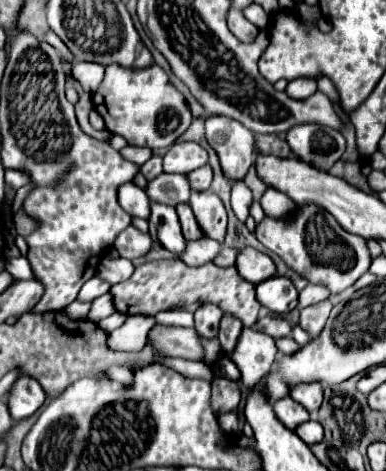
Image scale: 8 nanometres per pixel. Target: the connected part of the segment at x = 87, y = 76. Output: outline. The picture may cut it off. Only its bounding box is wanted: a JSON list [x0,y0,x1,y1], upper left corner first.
[69,62,105,96]

